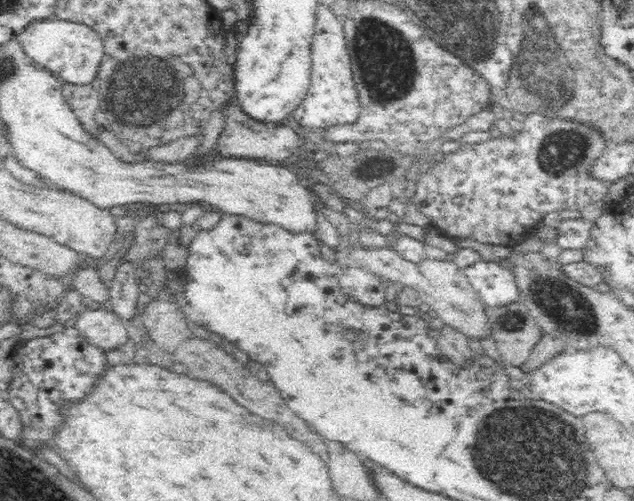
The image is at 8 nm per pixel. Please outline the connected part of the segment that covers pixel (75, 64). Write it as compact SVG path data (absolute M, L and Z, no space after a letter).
M50 17L43 20L34 20L17 37L25 54L38 65L54 73L64 84L85 86L89 84L105 56L105 47L100 36L90 27L81 23Z

